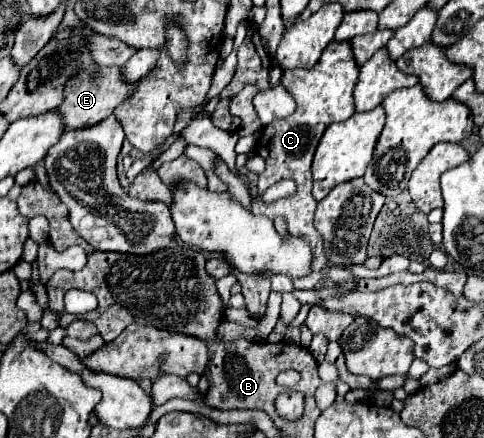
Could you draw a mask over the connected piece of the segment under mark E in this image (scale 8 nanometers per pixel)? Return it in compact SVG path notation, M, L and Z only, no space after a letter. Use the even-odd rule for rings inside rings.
M101 68L99 76L95 80L89 80L85 74L77 74L65 88L65 100L59 106L59 112L65 118L67 128L87 128L93 126L97 122L101 122L103 118L111 116L113 110L127 102L127 98L131 98L135 86L139 86L139 82L123 82L123 72L121 68Z

